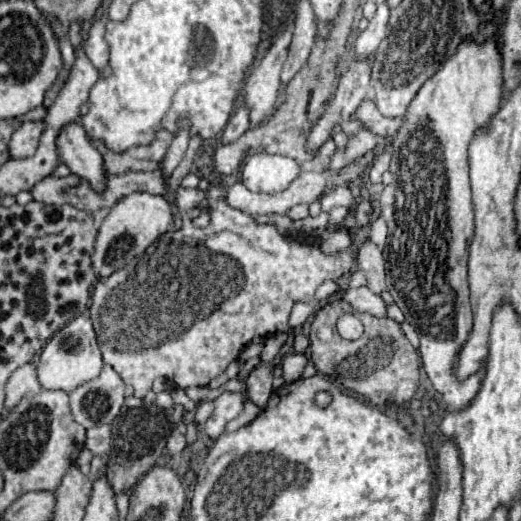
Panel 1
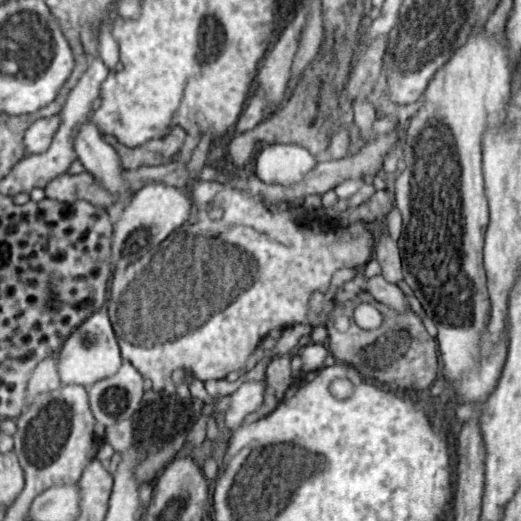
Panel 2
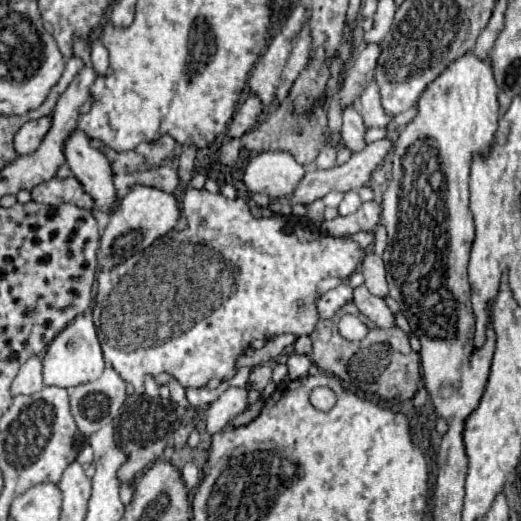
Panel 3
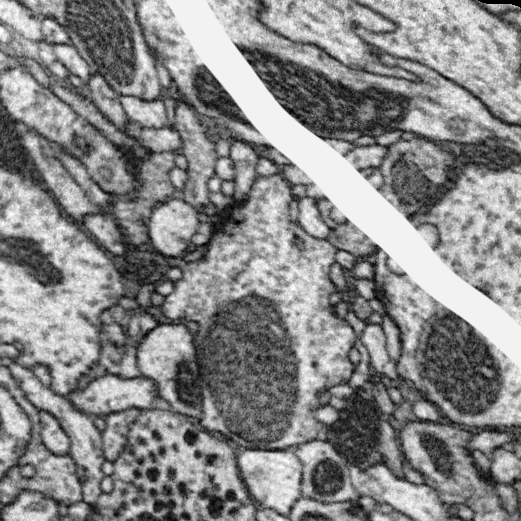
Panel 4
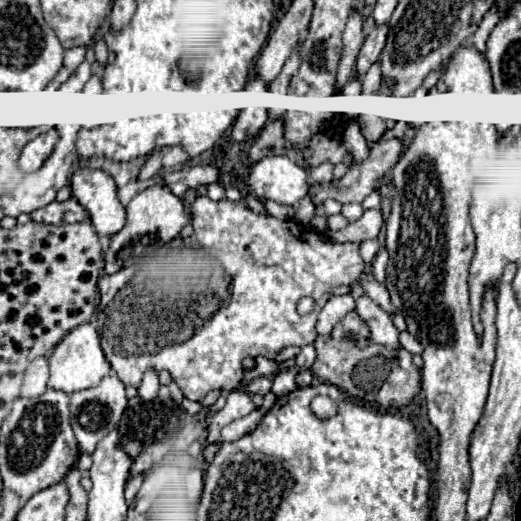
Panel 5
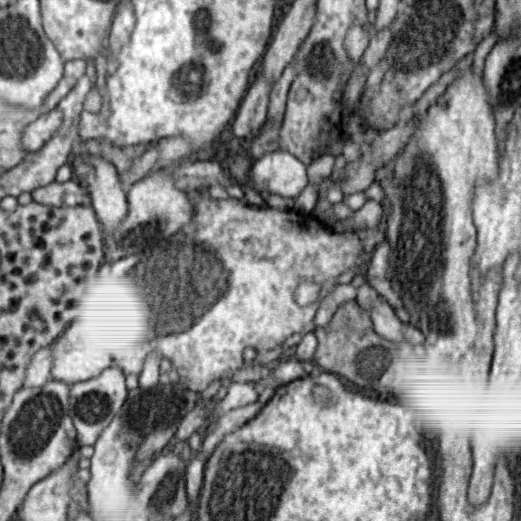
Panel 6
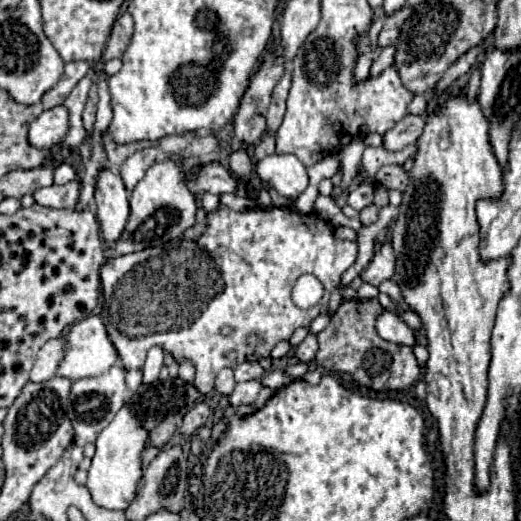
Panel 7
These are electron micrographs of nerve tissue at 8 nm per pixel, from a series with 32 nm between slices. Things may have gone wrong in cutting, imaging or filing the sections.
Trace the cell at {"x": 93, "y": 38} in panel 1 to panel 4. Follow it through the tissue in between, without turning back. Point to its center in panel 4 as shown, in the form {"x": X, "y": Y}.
{"x": 1, "y": 350}

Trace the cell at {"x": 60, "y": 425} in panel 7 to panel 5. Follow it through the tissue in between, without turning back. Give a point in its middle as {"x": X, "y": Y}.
{"x": 38, "y": 447}

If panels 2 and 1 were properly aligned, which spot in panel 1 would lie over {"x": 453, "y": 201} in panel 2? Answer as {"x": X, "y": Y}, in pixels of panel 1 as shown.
{"x": 439, "y": 214}

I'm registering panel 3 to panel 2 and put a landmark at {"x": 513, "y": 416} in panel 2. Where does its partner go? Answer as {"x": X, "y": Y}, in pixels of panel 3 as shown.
{"x": 494, "y": 431}

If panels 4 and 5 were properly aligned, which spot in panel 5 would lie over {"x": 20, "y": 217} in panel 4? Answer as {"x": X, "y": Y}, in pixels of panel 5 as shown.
{"x": 234, "y": 19}

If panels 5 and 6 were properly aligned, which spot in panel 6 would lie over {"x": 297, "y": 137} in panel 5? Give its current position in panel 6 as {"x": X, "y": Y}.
{"x": 297, "y": 131}

